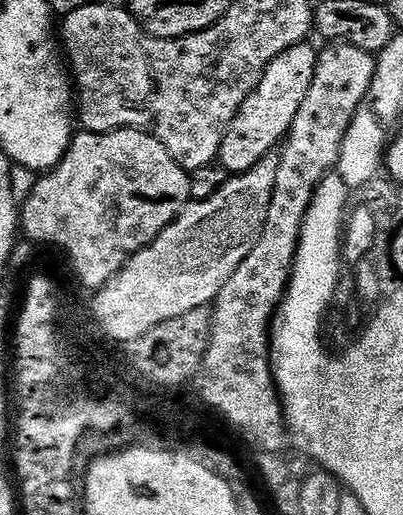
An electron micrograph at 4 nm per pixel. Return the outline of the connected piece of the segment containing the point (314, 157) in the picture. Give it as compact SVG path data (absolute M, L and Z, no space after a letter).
M333 42L325 49L320 49L317 58L317 77L313 79L313 84L309 88L309 93L303 98L299 110L293 119L293 127L289 129L287 143L284 145L285 156L278 163L278 172L301 172L301 168L293 168L293 164L305 164L305 172L321 172L325 177L330 175L331 169L336 165L341 156L341 140L345 137L345 132L349 128L357 108L363 102L363 98L368 96L369 87L373 81L373 75L377 69L376 59L370 53L359 50L355 46L344 42Z

